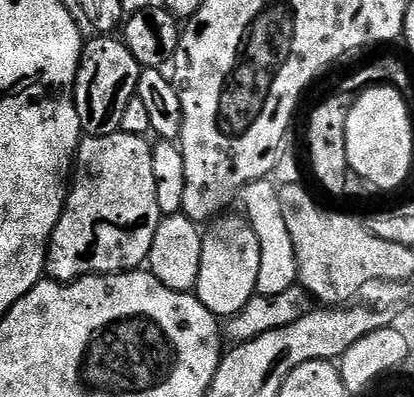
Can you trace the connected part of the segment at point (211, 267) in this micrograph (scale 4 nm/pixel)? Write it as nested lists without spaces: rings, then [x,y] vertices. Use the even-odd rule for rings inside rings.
[[[231,214],[216,218],[202,232],[201,269],[194,289],[205,309],[217,317],[237,315],[256,296],[257,273],[261,273],[261,241],[257,241],[257,233],[253,233],[246,218]]]

